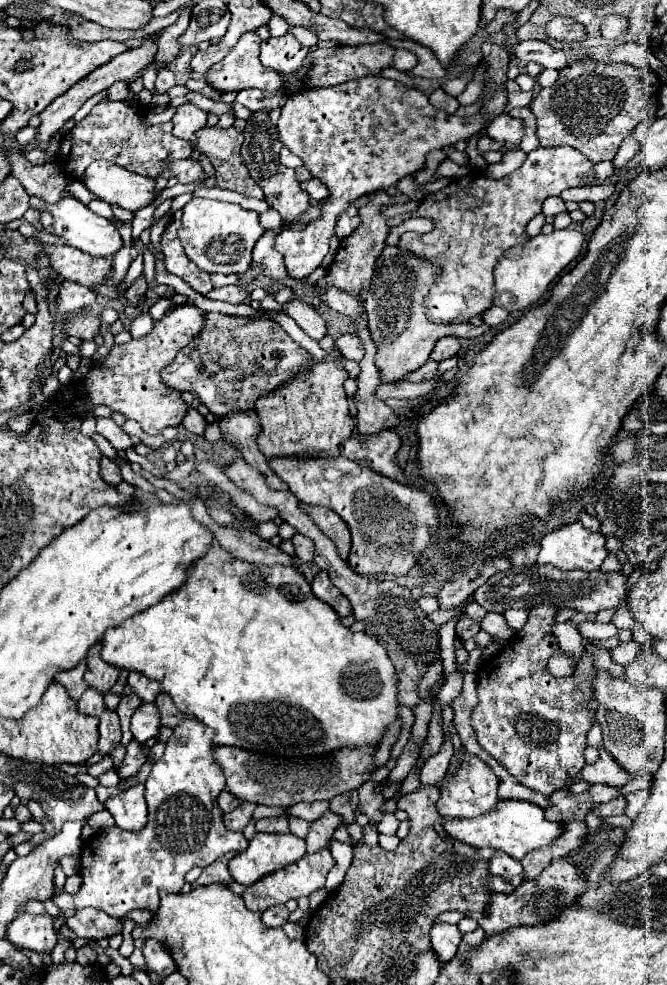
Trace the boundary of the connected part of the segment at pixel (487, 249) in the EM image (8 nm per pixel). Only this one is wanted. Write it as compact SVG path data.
M559 146L555 148L537 148L527 154L525 162L511 172L509 176L501 180L485 178L481 172L473 172L464 178L460 177L451 181L443 190L425 196L419 202L419 208L415 212L403 214L389 218L389 226L399 226L407 218L429 218L435 222L435 228L429 234L403 234L399 248L411 252L413 256L419 256L421 260L433 262L441 268L437 282L431 286L427 298L425 298L425 312L427 318L435 324L459 324L459 322L469 322L473 316L483 314L493 306L493 268L499 260L499 256L511 248L521 244L523 240L529 238L525 232L527 222L541 212L541 206L545 198L549 196L559 196L565 188L581 186L581 176L593 176L593 162L589 162L579 150L571 146Z

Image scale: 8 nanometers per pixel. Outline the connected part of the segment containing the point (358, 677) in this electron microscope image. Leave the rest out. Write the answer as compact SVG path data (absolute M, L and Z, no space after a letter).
M219 542L211 544L209 552L201 556L191 568L187 570L187 580L177 588L177 592L171 592L165 596L157 606L147 608L145 612L139 612L125 620L121 626L111 628L105 632L101 640L101 658L107 664L113 664L121 670L135 670L145 674L151 680L161 682L163 692L167 692L175 706L183 714L195 716L205 726L213 728L217 734L213 742L217 746L237 746L249 752L269 754L269 756L319 756L327 754L335 748L343 746L361 746L361 744L379 744L387 726L395 722L397 718L397 688L395 688L395 668L391 666L391 660L385 652L385 648L365 632L351 632L347 626L339 622L339 616L333 612L333 608L325 602L321 602L313 592L309 582L303 578L301 572L293 566L265 566L265 564L251 564L233 558L229 552L221 548Z

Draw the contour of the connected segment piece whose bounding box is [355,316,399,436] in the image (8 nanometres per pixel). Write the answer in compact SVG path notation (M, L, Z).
M355 318L357 334L365 346L365 358L359 362L359 390L357 390L357 430L365 436L375 436L375 432L383 432L387 428L395 428L399 424L397 414L385 404L375 398L375 388L379 382L379 370L375 366L375 344L371 344L371 334L367 330L367 318Z

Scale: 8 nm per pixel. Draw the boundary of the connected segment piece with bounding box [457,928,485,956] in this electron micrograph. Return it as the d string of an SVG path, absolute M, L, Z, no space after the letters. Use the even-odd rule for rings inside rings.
M477 928L477 930L473 930L473 932L467 932L467 934L463 934L463 940L461 940L461 944L459 944L459 956L463 956L465 952L471 952L477 944L481 944L485 940L485 932L481 930L481 928Z

